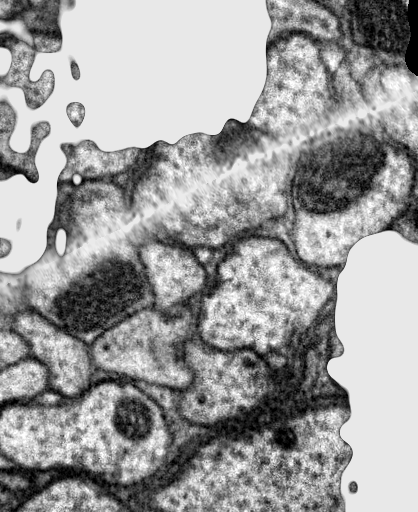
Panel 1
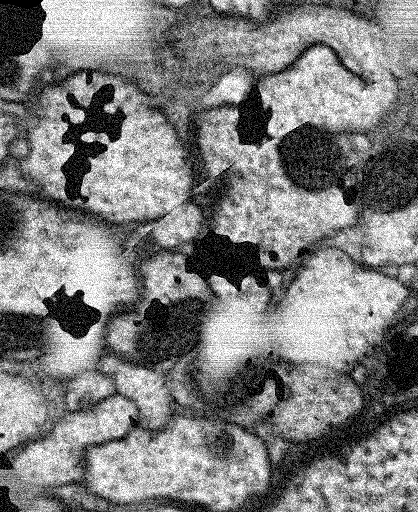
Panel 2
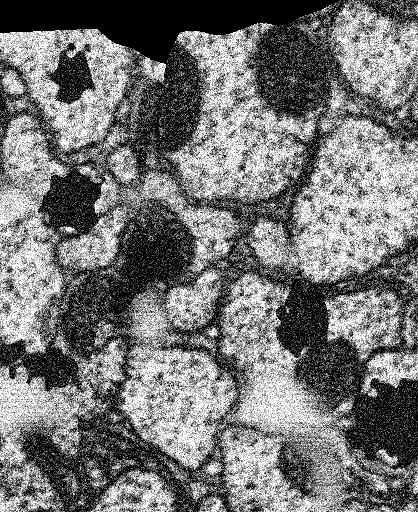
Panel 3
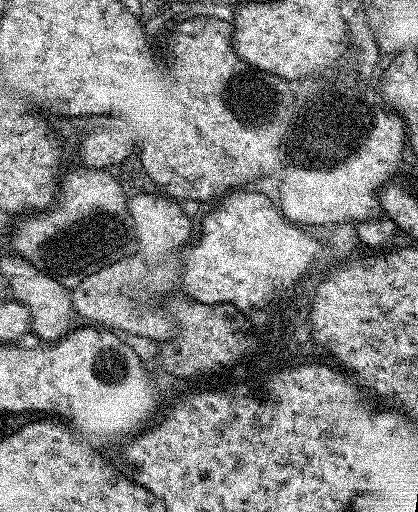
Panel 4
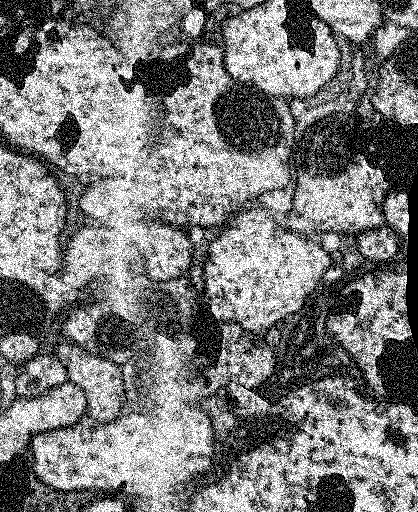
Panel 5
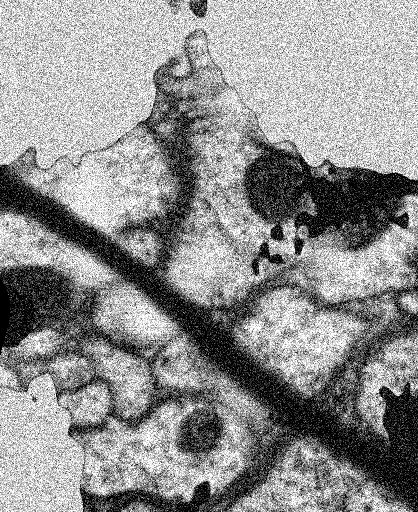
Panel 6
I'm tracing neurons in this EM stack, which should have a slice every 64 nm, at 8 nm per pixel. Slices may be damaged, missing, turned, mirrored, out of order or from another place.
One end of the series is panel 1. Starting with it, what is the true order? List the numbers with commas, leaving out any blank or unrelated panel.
1, 4, 6, 2, 5, 3

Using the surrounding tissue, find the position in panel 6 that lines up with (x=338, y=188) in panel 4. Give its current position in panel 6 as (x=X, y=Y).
(x=370, y=261)

